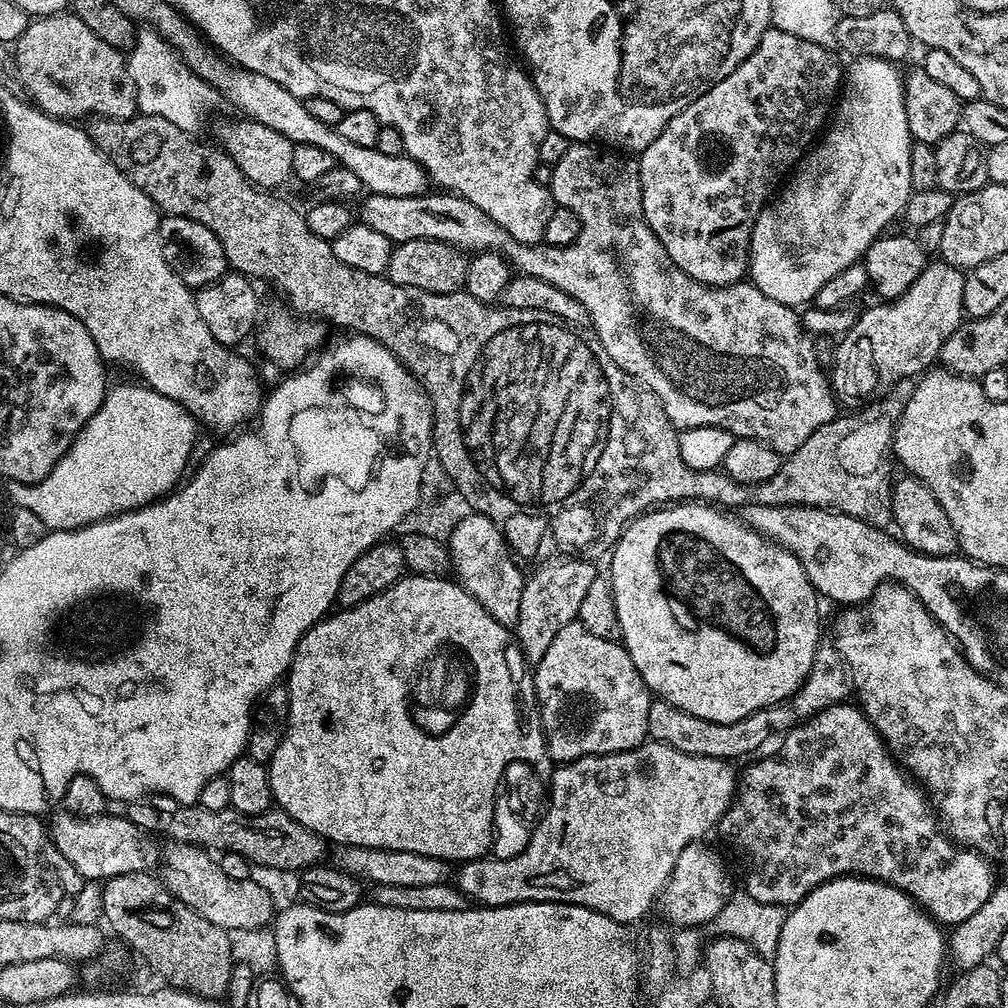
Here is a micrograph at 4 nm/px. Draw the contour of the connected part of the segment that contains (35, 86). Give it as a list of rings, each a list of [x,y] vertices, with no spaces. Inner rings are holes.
[[[68,12],[29,19],[26,34],[22,34],[22,38],[18,38],[15,42],[14,55],[16,70],[20,74],[27,95],[33,101],[40,102],[43,96],[51,94],[53,80],[82,111],[93,112],[91,114],[93,117],[106,120],[131,120],[137,115],[136,87],[128,69],[125,53],[118,51],[114,46],[106,46],[106,42],[102,42],[98,34],[91,32],[79,18]]]

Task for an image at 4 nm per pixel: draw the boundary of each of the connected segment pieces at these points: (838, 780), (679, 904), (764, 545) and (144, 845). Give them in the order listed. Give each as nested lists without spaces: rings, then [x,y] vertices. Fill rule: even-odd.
[[[845,702],[830,706],[818,713],[817,716],[812,716],[809,720],[797,724],[795,728],[789,728],[787,732],[783,733],[781,740],[784,741],[781,742],[780,749],[773,756],[761,755],[756,758],[761,758],[761,760],[753,759],[751,761],[753,764],[745,772],[742,772],[738,780],[736,799],[732,801],[718,825],[718,833],[720,832],[721,838],[732,847],[733,854],[740,859],[740,868],[744,871],[743,891],[758,898],[758,902],[795,906],[801,900],[806,899],[816,887],[828,880],[838,880],[842,876],[862,876],[870,880],[879,880],[881,884],[889,884],[891,888],[902,890],[941,926],[955,926],[966,922],[966,918],[970,918],[970,914],[976,913],[981,908],[982,902],[986,902],[986,898],[990,898],[992,889],[998,883],[998,877],[992,873],[991,866],[993,867],[993,865],[990,863],[989,857],[973,852],[971,848],[957,846],[945,835],[925,789],[896,763],[896,759],[892,757],[891,752],[885,746],[884,740],[876,732],[876,727],[864,717],[864,713],[855,703]]]
[[[696,841],[683,848],[674,870],[660,895],[660,907],[665,918],[678,928],[700,928],[713,923],[722,907],[736,891],[736,885],[721,856],[708,843]]]
[[[676,502],[671,506],[660,506],[655,510],[649,510],[636,517],[625,527],[624,531],[620,533],[620,538],[616,542],[615,548],[610,553],[610,561],[612,560],[612,576],[610,575],[610,583],[612,585],[612,593],[614,594],[614,606],[618,614],[618,626],[620,627],[620,636],[624,649],[630,654],[630,658],[634,662],[634,666],[638,670],[640,677],[644,679],[644,684],[648,687],[649,693],[655,694],[659,699],[670,702],[674,706],[678,706],[678,710],[686,710],[686,714],[694,714],[698,718],[706,718],[710,722],[738,722],[742,718],[746,718],[750,714],[754,714],[763,708],[770,708],[773,704],[783,704],[788,697],[793,696],[796,691],[802,686],[802,682],[810,674],[812,664],[816,660],[816,649],[821,647],[822,640],[820,640],[820,608],[816,605],[818,601],[818,593],[812,587],[812,583],[806,578],[806,570],[802,570],[802,566],[798,562],[798,558],[794,558],[792,552],[786,551],[781,544],[775,544],[772,540],[760,536],[749,528],[744,523],[743,519],[734,517],[727,511],[721,510],[719,507],[713,506],[708,502]]]
[[[60,810],[55,813],[52,824],[50,820],[50,835],[54,846],[62,850],[62,856],[85,881],[97,880],[103,882],[131,872],[147,872],[155,869],[158,864],[158,848],[151,844],[151,839],[145,833],[128,821],[127,815],[112,816],[105,814],[86,818],[71,816],[69,812]]]

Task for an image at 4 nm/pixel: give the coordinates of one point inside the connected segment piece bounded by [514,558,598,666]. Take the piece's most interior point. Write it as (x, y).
(551, 598)

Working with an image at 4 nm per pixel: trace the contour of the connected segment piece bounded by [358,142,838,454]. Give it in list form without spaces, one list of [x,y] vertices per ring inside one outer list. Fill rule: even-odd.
[[[572,142],[569,143],[566,154],[562,154],[560,161],[551,165],[550,172],[552,172],[550,189],[553,201],[561,208],[574,210],[574,214],[578,214],[580,219],[578,238],[565,248],[552,248],[543,242],[519,244],[513,236],[508,235],[506,230],[502,230],[502,226],[498,226],[498,222],[494,222],[494,218],[490,218],[490,214],[482,214],[482,210],[478,210],[478,206],[474,206],[474,202],[443,190],[432,190],[425,195],[414,197],[391,197],[378,193],[365,195],[365,200],[360,204],[360,212],[358,208],[358,220],[359,223],[370,226],[370,230],[378,230],[378,234],[386,234],[386,238],[390,238],[393,245],[411,240],[437,240],[438,242],[452,244],[455,248],[467,250],[472,254],[499,252],[519,275],[542,278],[542,282],[550,282],[550,286],[558,286],[558,290],[566,290],[566,294],[570,294],[570,298],[574,298],[582,306],[586,306],[591,331],[602,342],[606,354],[610,354],[610,358],[614,358],[614,362],[623,372],[633,376],[638,383],[643,384],[645,388],[649,388],[656,395],[656,399],[664,407],[665,415],[672,419],[677,429],[683,430],[694,426],[718,426],[730,430],[732,435],[737,438],[761,440],[762,443],[769,444],[774,451],[787,454],[796,452],[798,446],[802,446],[802,442],[806,442],[806,438],[810,438],[810,434],[814,434],[814,430],[818,430],[830,423],[831,420],[836,419],[838,397],[832,391],[832,385],[825,369],[824,372],[820,369],[820,360],[816,357],[815,346],[812,345],[813,337],[805,328],[801,313],[791,304],[783,304],[766,294],[762,294],[762,290],[758,290],[756,285],[751,282],[729,284],[727,288],[712,288],[708,284],[690,278],[682,270],[678,270],[678,266],[674,266],[670,254],[666,254],[662,242],[658,242],[654,230],[650,230],[650,226],[646,222],[644,207],[642,206],[640,165],[631,155],[621,154],[619,151],[609,150],[607,147],[597,146],[592,142]]]

